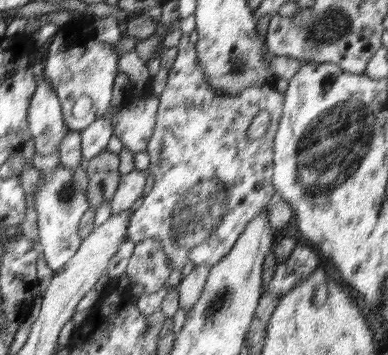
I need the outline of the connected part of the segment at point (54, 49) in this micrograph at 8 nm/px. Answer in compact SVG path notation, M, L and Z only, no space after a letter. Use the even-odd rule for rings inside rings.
M61 32L52 36L53 42L48 47L47 64L44 69L44 80L47 81L54 90L61 104L63 105L64 122L67 128L73 131L83 131L87 129L95 120L108 115L111 107L113 85L118 75L119 54L111 44L99 42L99 40L89 40L85 44L71 44L69 46L67 36ZM87 96L89 106L87 114L75 114L75 104L79 98Z

